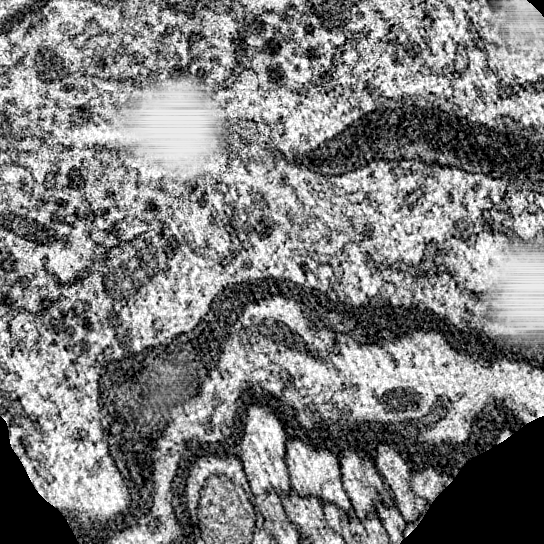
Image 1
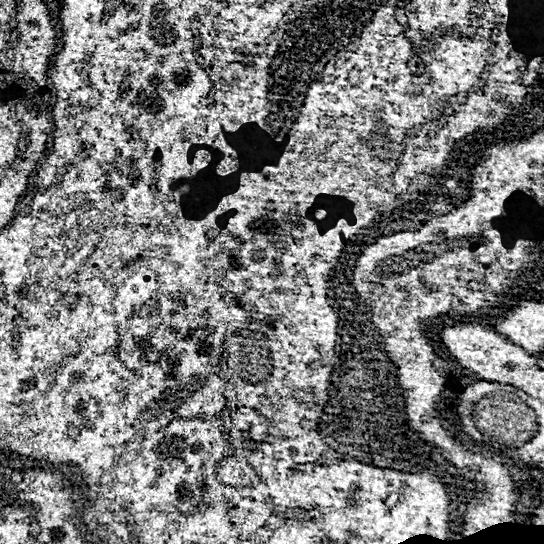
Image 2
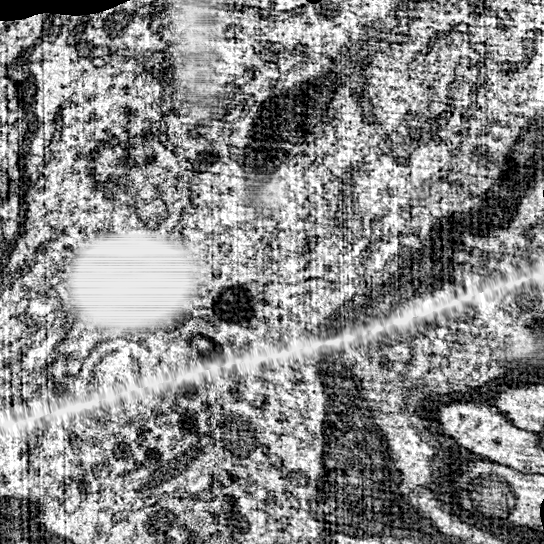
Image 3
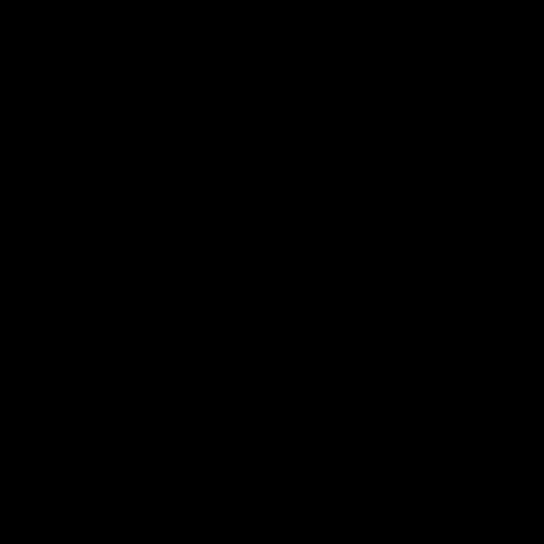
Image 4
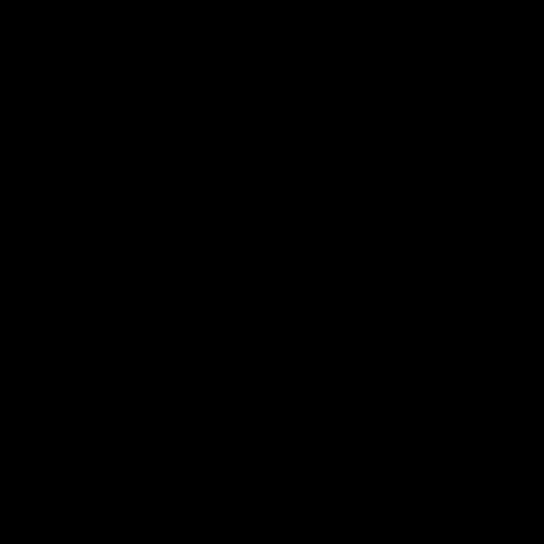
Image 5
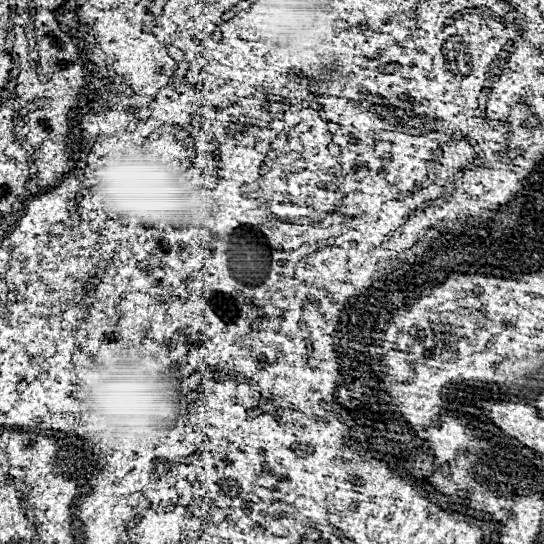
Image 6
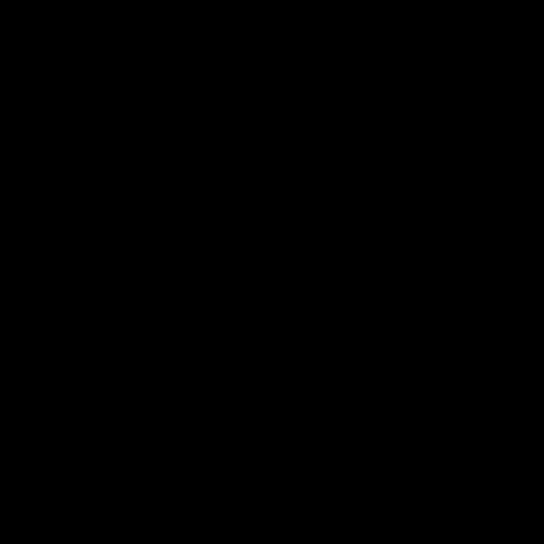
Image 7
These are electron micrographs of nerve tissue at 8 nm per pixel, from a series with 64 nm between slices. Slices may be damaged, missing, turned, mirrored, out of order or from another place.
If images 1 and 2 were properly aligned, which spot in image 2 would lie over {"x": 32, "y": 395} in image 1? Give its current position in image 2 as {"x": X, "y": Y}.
{"x": 292, "y": 504}

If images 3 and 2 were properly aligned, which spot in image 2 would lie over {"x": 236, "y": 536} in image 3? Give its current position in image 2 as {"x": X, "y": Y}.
{"x": 251, "y": 460}

